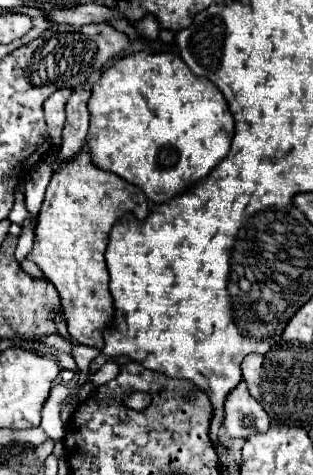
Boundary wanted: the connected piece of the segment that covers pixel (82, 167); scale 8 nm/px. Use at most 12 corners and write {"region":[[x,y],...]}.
{"region":[[85,148],[53,172],[27,258],[69,332],[103,348],[105,246],[145,192]]}

